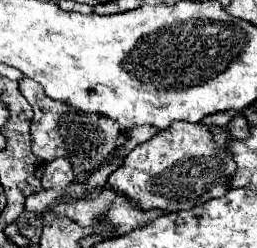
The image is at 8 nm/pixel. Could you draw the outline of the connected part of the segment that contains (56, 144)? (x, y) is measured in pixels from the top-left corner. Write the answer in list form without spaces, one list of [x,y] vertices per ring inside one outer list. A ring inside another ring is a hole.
[[[29,77],[19,81],[19,89],[27,97],[27,101],[31,103],[33,113],[35,113],[33,121],[31,121],[31,137],[33,137],[33,147],[31,149],[45,163],[47,161],[55,161],[59,157],[65,157],[65,159],[71,161],[75,175],[79,175],[79,173],[93,173],[99,167],[99,161],[109,159],[109,155],[115,151],[117,141],[121,139],[121,127],[115,121],[107,121],[105,117],[91,117],[89,113],[85,115],[85,113],[79,113],[77,109],[71,109],[71,105],[63,105],[61,101],[51,101],[43,93],[43,87],[37,81],[31,81]]]

